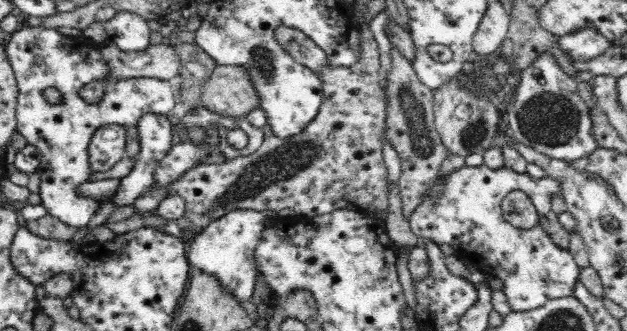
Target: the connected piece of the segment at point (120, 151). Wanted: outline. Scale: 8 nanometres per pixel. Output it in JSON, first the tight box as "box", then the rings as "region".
{"box":[88,125,126,172],"region":[[[123,125],[100,126],[91,137],[88,159],[91,170],[105,172],[126,155],[126,130]]]}

